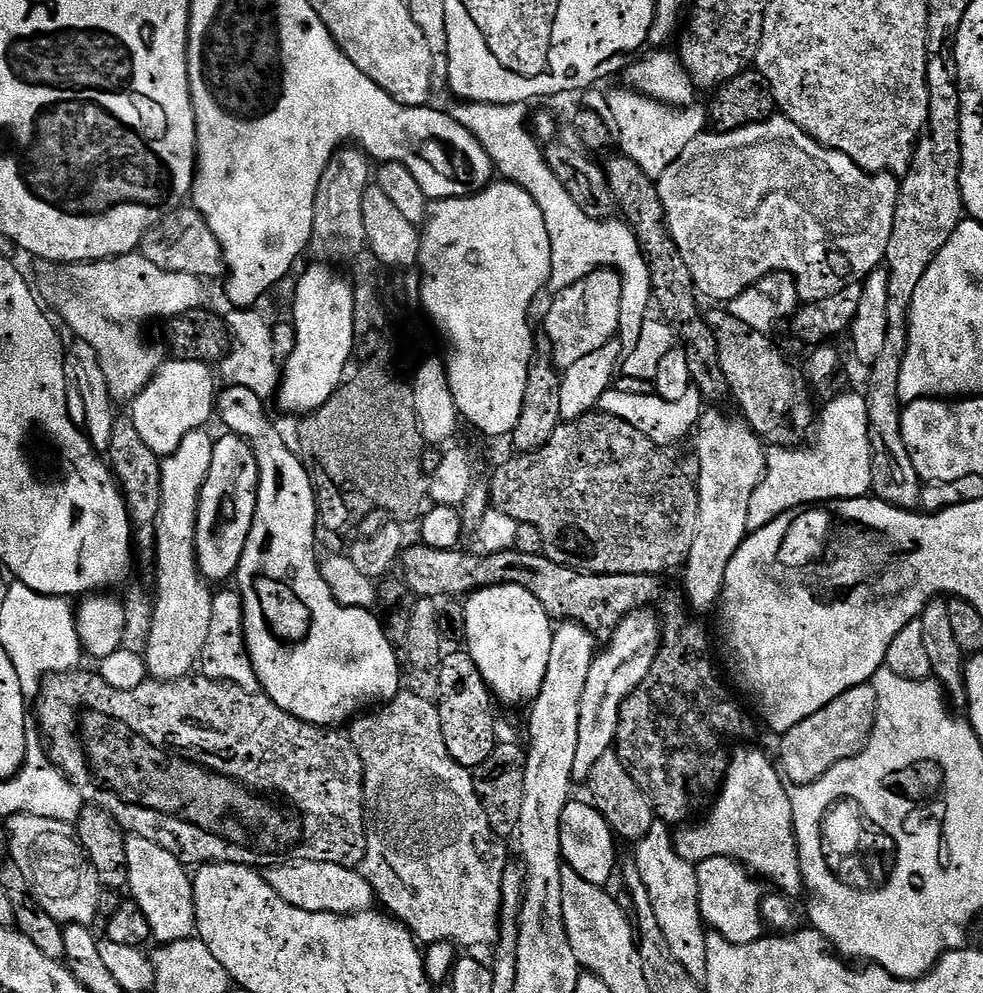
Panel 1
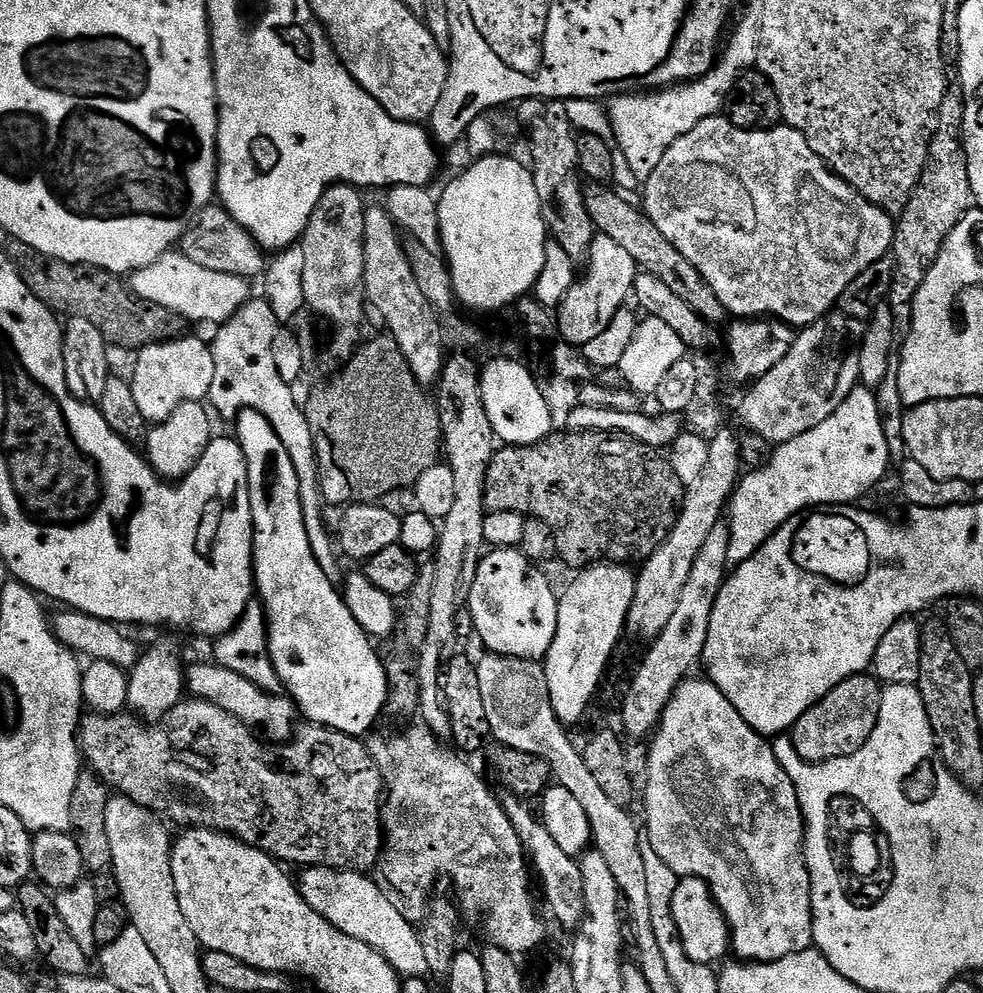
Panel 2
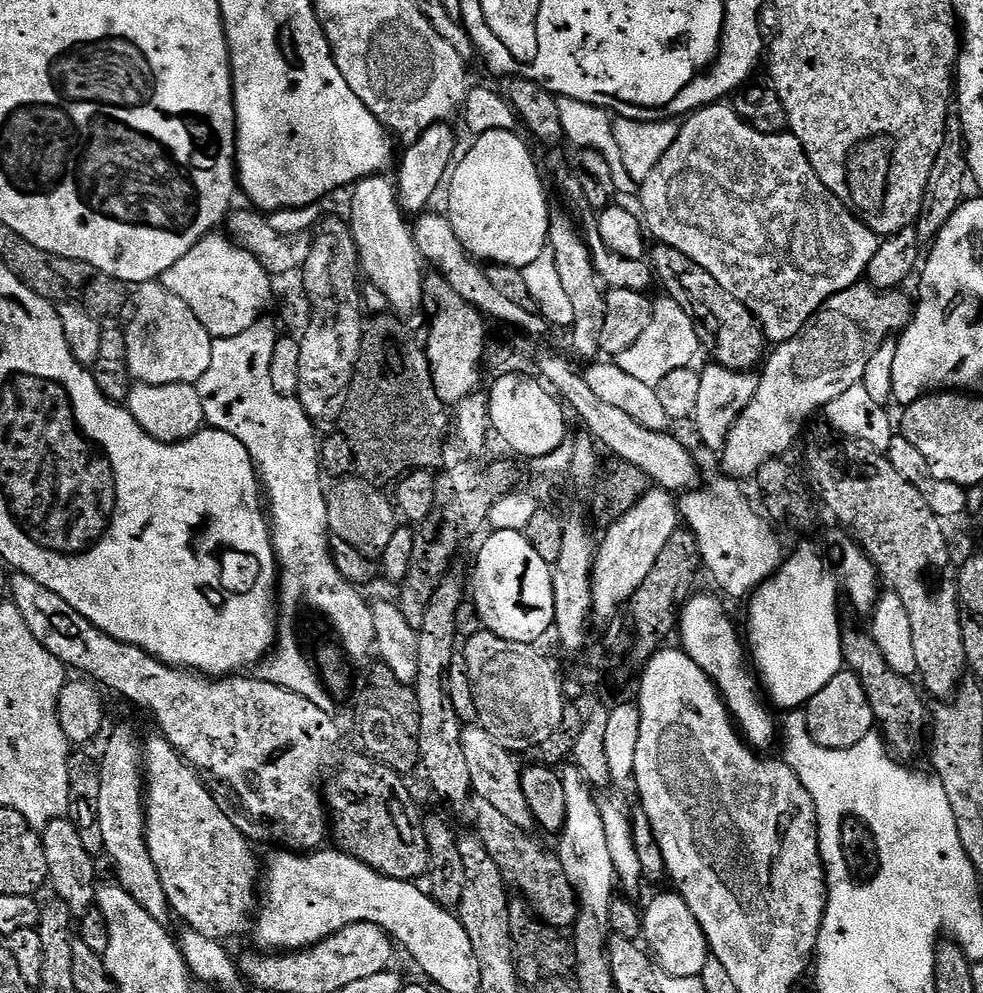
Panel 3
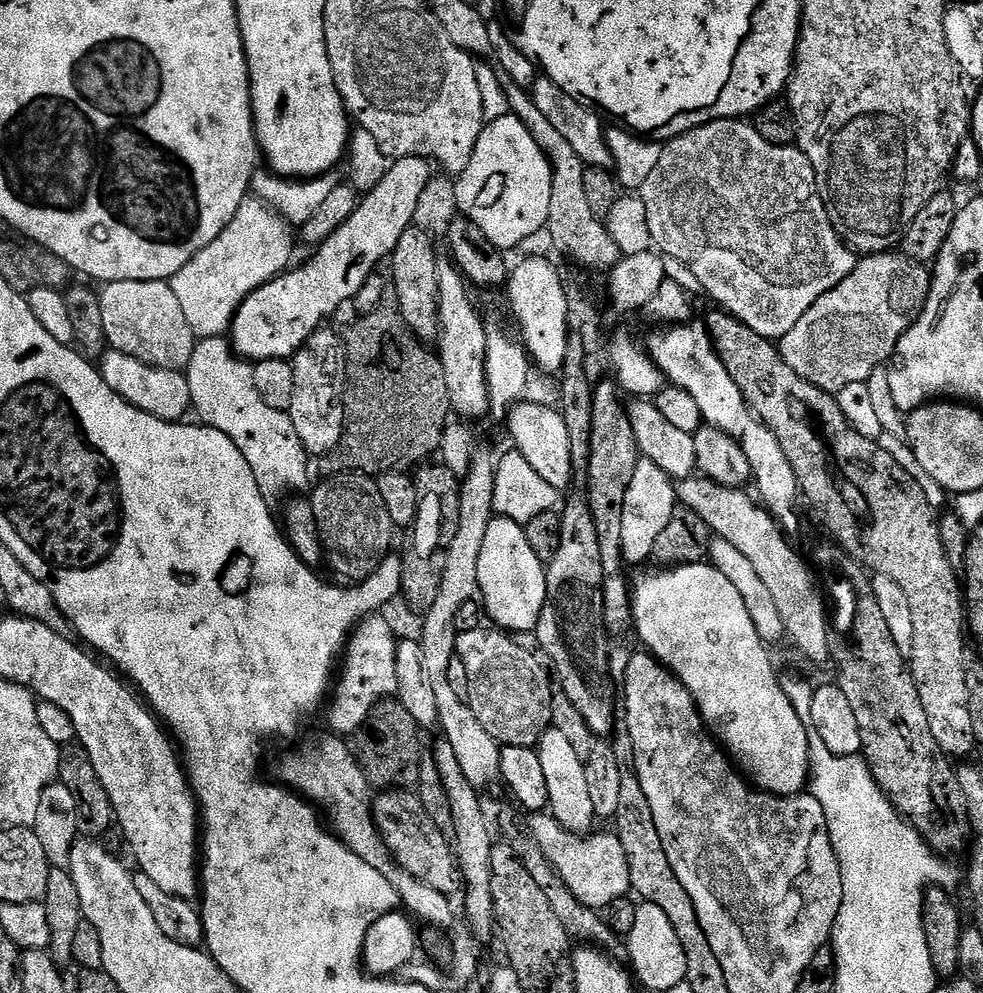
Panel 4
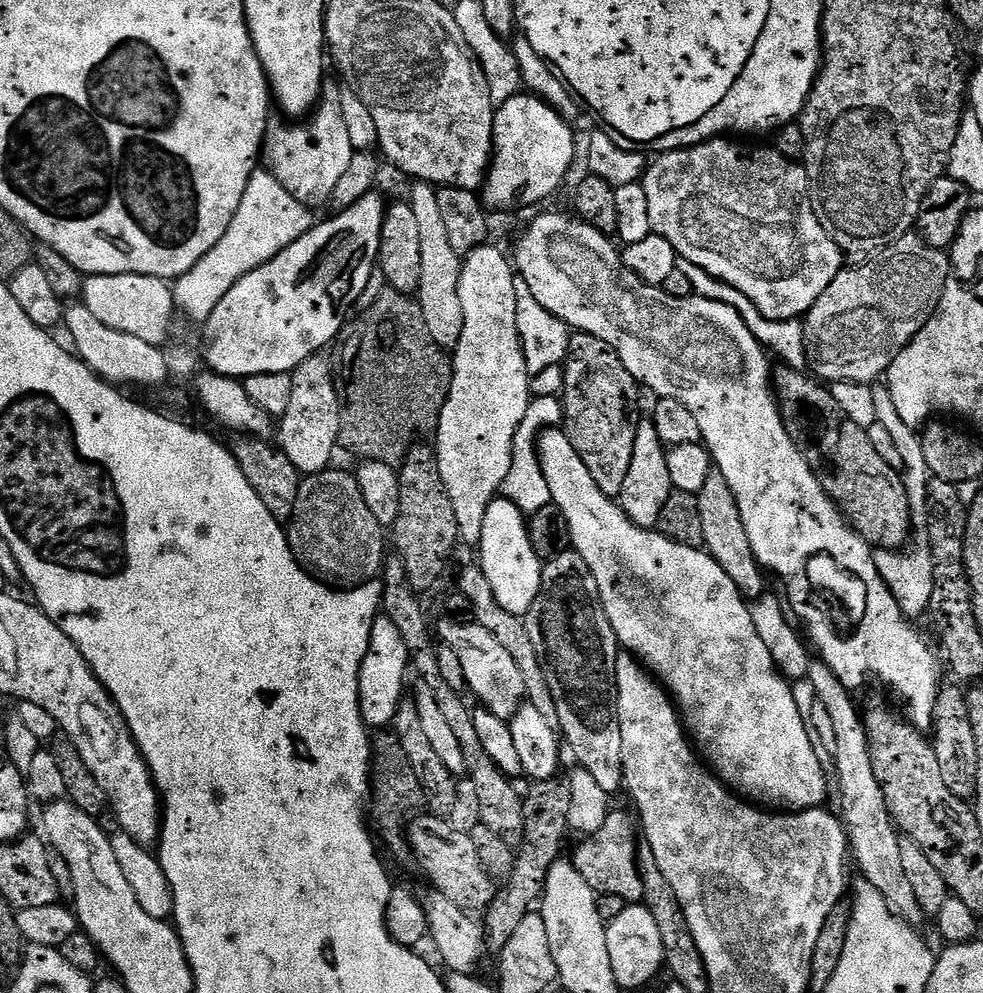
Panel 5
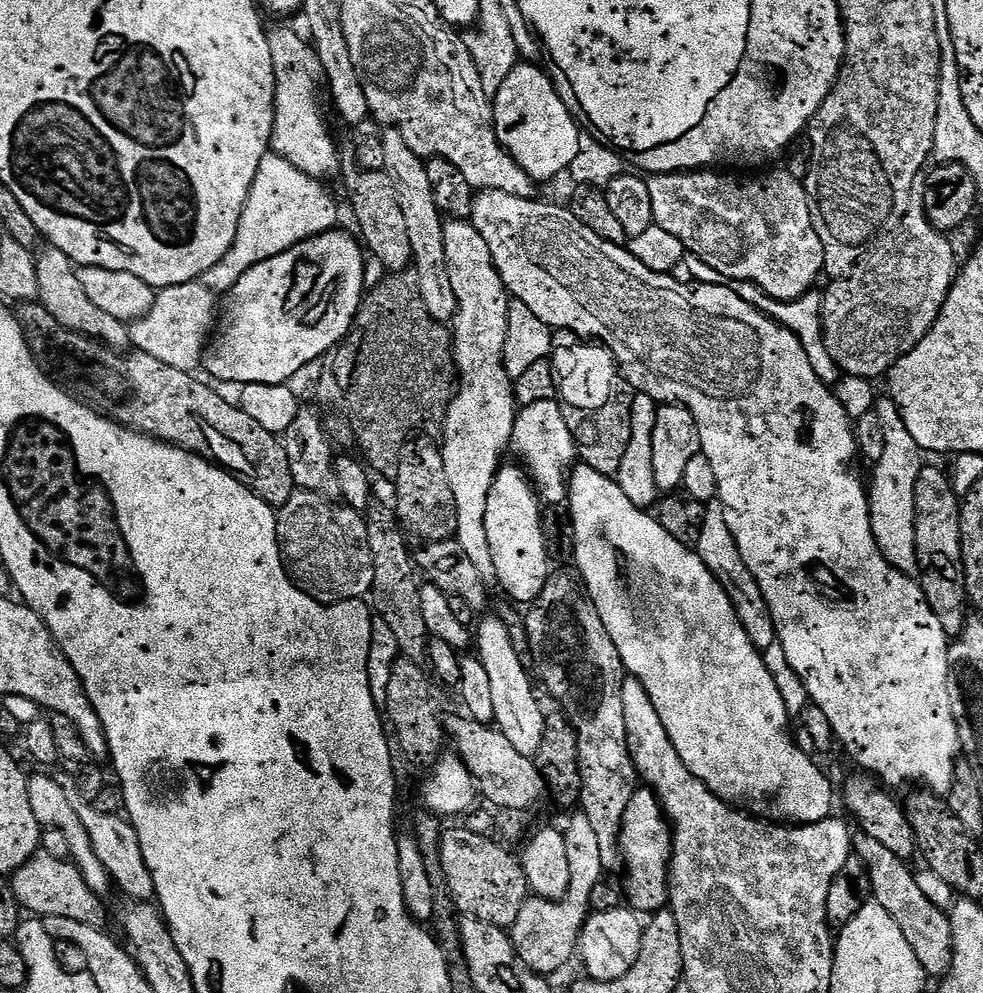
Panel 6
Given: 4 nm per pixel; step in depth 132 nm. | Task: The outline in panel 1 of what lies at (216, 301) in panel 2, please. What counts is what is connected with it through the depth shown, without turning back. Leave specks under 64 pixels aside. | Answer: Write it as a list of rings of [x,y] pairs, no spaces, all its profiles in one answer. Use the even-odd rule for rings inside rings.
[[[139,251],[129,252],[127,256],[111,256],[109,260],[90,260],[49,268],[52,269],[44,276],[44,292],[52,296],[52,304],[60,311],[61,318],[68,323],[69,330],[73,332],[71,335],[94,346],[94,354],[102,366],[102,374],[106,374],[113,401],[135,400],[141,390],[152,381],[162,363],[159,350],[151,348],[140,337],[140,323],[143,320],[160,320],[163,316],[175,318],[186,314],[192,308],[201,307],[201,281],[190,274],[162,270],[162,266],[154,266],[154,262],[140,255]]]

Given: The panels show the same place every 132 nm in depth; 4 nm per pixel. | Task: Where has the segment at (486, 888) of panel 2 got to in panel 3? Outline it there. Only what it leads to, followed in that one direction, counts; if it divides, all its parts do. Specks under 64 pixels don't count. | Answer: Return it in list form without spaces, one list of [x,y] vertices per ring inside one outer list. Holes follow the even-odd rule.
[[[479,798],[473,799],[470,804],[471,812],[476,819],[475,835],[479,836],[494,862],[498,864],[498,870],[504,875],[505,884],[515,891],[517,888],[525,896],[523,899],[530,905],[531,911],[543,923],[549,924],[551,928],[571,929],[576,923],[576,915],[580,912],[580,902],[562,870],[559,855],[552,853],[551,856],[550,853],[544,852],[543,846],[534,837],[528,836],[532,834],[514,826],[514,822],[509,822],[499,810],[494,810],[490,802]]]

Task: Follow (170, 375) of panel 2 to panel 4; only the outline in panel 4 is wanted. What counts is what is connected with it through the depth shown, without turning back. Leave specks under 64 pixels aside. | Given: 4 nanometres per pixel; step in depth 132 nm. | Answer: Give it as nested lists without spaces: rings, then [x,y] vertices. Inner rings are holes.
[[[113,280],[105,283],[98,295],[102,330],[111,351],[130,354],[155,368],[175,372],[187,369],[198,337],[190,322],[186,322],[186,314],[182,314],[182,305],[178,298],[174,298],[171,283],[163,280]]]

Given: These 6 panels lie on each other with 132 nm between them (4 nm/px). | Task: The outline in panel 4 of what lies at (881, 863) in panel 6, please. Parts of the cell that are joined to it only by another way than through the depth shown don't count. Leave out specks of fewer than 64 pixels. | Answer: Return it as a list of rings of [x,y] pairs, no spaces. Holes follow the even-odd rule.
[[[693,474],[676,484],[676,499],[683,507],[694,510],[702,522],[719,539],[730,542],[754,566],[760,575],[770,598],[778,605],[778,614],[782,617],[782,626],[787,639],[808,660],[820,664],[830,656],[830,616],[826,611],[826,600],[820,597],[816,589],[816,580],[809,561],[799,556],[788,545],[785,533],[769,514],[768,509],[755,499],[747,496],[747,491],[727,488],[706,477]],[[756,504],[757,505],[756,505]],[[808,564],[809,568],[808,569]],[[812,571],[812,572],[811,572]]]

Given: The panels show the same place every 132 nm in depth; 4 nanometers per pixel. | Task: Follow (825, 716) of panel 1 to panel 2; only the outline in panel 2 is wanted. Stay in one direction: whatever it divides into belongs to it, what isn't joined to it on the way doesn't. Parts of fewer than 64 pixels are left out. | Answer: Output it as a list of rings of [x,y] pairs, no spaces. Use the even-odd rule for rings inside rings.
[[[872,674],[851,676],[838,682],[830,694],[810,706],[810,710],[806,710],[806,714],[802,714],[802,718],[798,718],[796,725],[790,729],[794,750],[798,750],[803,760],[811,764],[846,758],[862,750],[870,734],[874,734],[874,726],[878,726],[881,691],[880,681]]]

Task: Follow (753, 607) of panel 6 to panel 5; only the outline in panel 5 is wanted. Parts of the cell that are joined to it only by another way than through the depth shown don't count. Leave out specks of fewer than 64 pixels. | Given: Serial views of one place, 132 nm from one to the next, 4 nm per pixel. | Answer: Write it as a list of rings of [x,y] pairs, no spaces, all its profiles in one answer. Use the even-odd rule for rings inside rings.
[[[718,474],[708,476],[706,486],[702,486],[702,490],[696,493],[696,501],[698,514],[702,517],[703,547],[708,555],[714,558],[714,562],[718,562],[718,566],[722,566],[722,570],[726,570],[734,586],[738,586],[738,590],[749,601],[765,595],[766,576],[760,565],[756,563],[756,559],[752,557],[750,538],[746,538],[746,526],[742,526],[742,518],[738,514],[738,502],[730,486],[726,486],[726,478]]]

